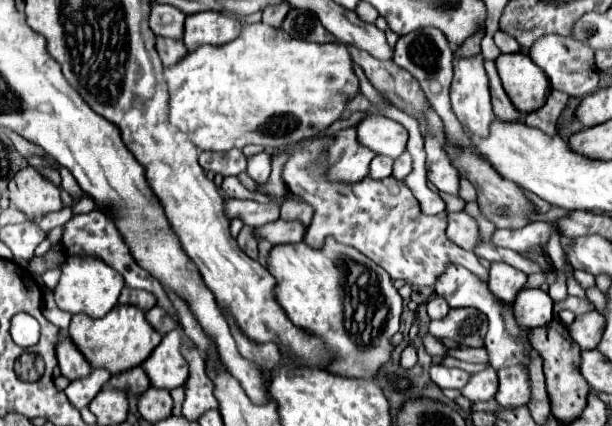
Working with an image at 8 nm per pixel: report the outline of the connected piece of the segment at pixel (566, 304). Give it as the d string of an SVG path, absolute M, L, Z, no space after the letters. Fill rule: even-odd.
M568 296L564 302L560 302L560 304L556 304L554 306L554 310L556 312L560 312L560 310L572 310L574 314L586 314L586 312L592 312L592 310L596 310L596 306L588 300L588 298L574 298L574 296Z

